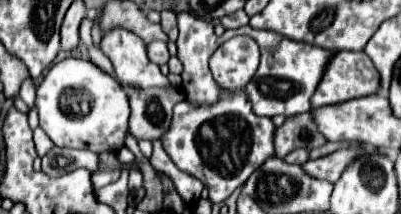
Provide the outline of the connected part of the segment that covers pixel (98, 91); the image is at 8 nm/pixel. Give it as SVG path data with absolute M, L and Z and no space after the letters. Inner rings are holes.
M65 58L45 74L43 82L37 86L37 110L39 110L39 124L45 130L45 134L55 142L55 146L81 148L97 154L105 150L117 152L119 148L123 148L123 140L129 130L129 98L125 90L111 74L103 72L87 58ZM69 90L87 92L91 102L87 114L83 116L69 114L67 110L71 96Z

